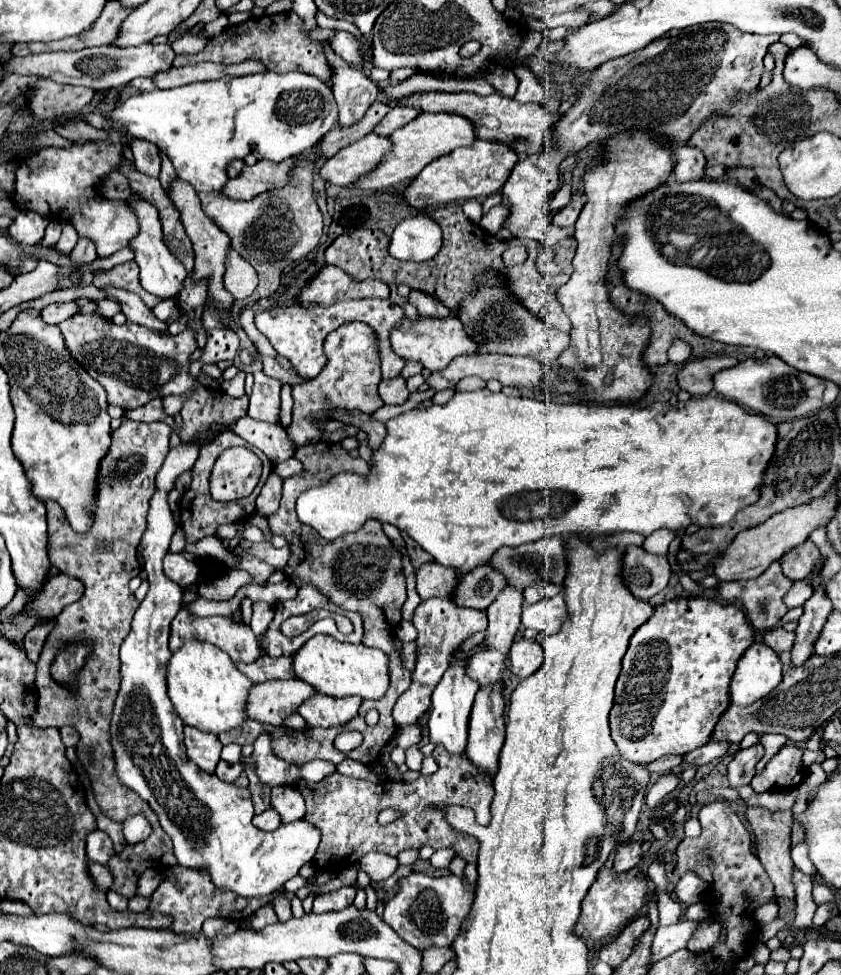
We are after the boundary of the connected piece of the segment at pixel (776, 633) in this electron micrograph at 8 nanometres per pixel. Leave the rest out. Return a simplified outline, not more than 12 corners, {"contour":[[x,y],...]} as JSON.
{"contour":[[782,626],[764,632],[776,654],[790,652],[796,634]]}

